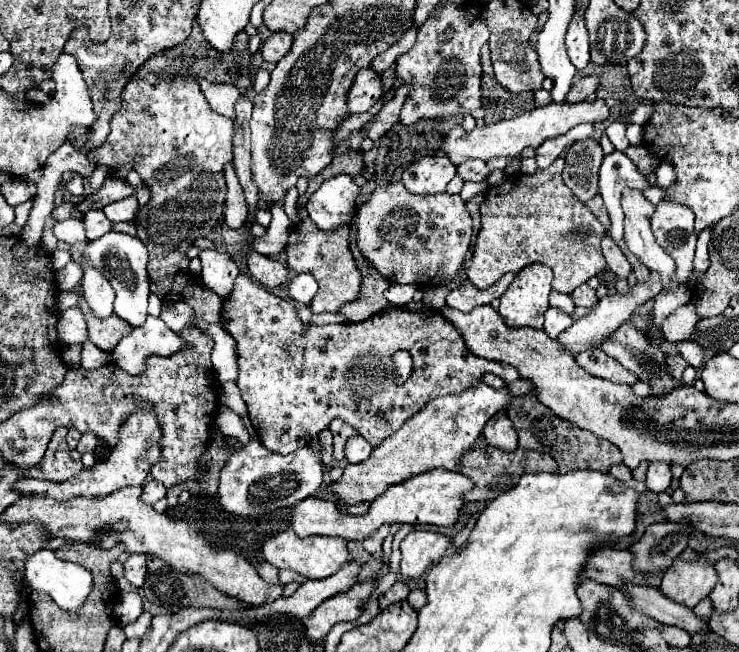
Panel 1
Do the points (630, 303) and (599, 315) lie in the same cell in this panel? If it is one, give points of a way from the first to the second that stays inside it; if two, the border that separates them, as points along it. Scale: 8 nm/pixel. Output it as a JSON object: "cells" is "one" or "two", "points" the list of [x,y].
{"cells":"one","points":[[614,309]]}

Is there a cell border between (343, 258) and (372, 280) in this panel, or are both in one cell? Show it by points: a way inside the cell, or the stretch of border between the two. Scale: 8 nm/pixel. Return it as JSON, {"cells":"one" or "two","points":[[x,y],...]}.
{"cells":"two","points":[[339,312],[347,303],[356,302],[359,295],[362,294],[362,273],[355,261],[349,241],[351,225]]}

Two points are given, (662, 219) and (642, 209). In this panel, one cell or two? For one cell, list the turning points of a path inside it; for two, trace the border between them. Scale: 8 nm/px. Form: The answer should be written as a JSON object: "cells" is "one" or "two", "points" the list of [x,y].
{"cells":"two","points":[[656,206],[655,212],[651,217],[651,229],[657,243],[665,250],[669,257],[675,260],[675,278],[681,284]]}

